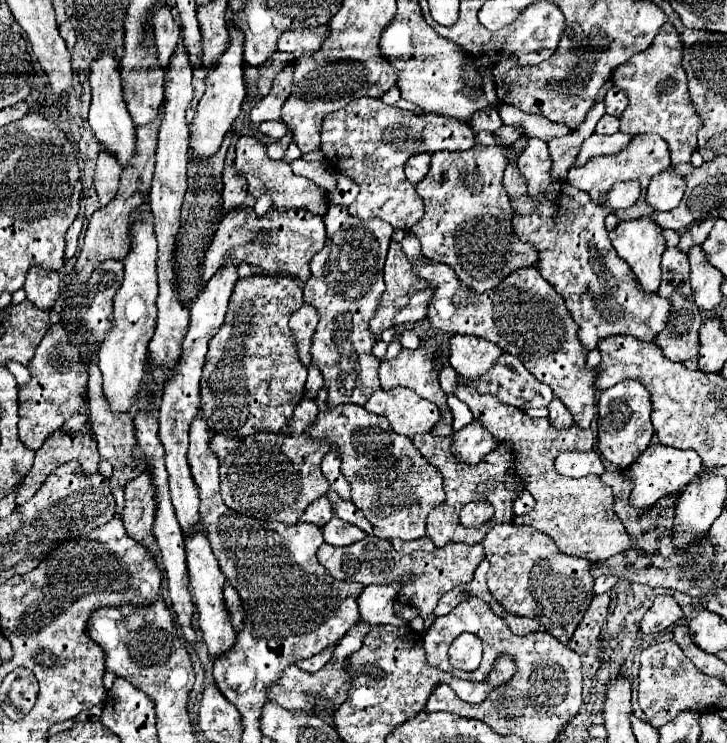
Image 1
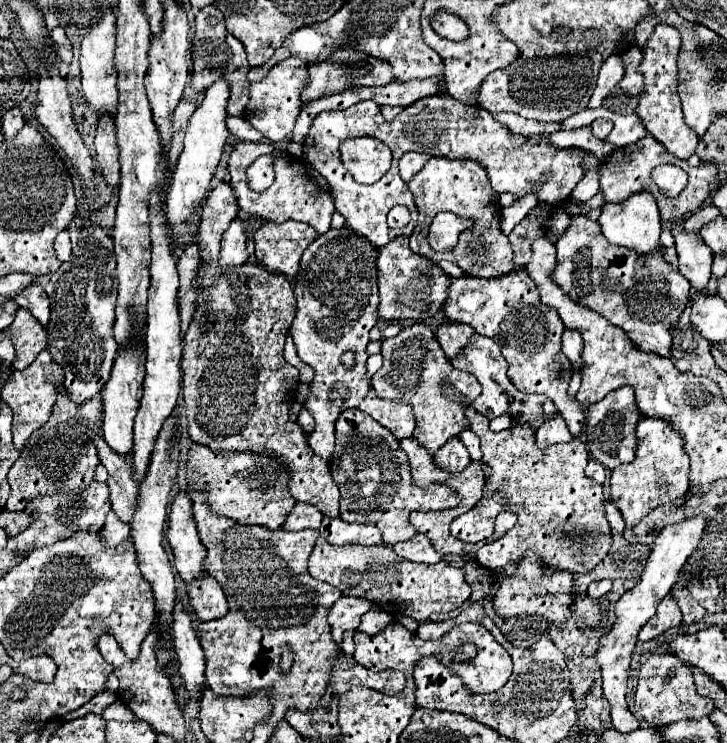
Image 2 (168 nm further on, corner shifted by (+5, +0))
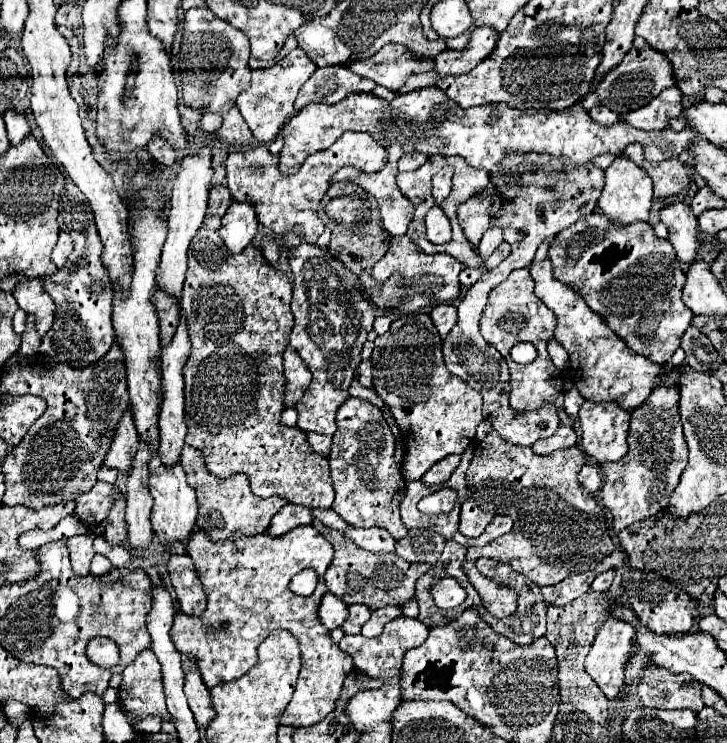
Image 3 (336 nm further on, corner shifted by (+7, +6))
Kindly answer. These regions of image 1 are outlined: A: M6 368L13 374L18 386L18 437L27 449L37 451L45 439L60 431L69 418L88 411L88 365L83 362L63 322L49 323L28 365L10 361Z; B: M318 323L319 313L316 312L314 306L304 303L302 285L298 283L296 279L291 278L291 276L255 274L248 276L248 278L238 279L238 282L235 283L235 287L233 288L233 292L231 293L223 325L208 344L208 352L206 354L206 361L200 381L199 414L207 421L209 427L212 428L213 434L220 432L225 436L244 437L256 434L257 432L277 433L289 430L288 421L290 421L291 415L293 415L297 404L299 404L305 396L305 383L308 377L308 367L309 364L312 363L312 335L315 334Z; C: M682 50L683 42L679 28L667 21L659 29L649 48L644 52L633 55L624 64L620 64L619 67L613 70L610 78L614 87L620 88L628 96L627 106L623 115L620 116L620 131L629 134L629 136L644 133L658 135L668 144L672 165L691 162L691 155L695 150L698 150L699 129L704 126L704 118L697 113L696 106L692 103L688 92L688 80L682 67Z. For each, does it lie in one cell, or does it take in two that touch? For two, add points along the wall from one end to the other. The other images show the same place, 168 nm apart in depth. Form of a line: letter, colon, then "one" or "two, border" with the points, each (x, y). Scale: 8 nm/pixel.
A: two, border (27, 365), (30, 379), (18, 389)
B: two, border (304, 303), (290, 316), (288, 325), (297, 346), (298, 358), (307, 367)
C: one

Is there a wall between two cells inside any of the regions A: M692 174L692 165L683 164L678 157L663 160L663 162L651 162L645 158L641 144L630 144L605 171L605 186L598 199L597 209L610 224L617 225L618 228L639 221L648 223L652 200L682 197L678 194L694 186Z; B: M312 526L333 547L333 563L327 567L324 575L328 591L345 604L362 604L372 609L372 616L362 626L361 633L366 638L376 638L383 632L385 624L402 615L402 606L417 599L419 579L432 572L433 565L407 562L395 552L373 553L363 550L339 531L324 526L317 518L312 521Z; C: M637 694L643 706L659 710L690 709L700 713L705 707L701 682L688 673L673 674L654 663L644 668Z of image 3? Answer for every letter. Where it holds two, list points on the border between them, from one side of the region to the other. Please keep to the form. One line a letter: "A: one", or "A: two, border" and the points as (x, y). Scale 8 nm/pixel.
A: two, border (622, 155), (633, 161), (647, 174), (652, 181), (653, 198)
B: two, border (401, 607), (387, 605), (373, 611)
C: one

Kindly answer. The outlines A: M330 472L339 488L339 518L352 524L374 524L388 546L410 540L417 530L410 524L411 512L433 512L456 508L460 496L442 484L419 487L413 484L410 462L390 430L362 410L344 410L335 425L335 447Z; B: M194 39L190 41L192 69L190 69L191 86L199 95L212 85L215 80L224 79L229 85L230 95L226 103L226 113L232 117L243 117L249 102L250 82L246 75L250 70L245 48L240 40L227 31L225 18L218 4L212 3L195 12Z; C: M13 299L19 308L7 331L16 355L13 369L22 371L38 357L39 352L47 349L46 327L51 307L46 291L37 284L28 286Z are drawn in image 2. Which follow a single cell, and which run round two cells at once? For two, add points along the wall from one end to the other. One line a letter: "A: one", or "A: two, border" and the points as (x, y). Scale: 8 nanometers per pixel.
A: one
B: one
C: two, border (19, 307), (27, 309), (45, 328)

